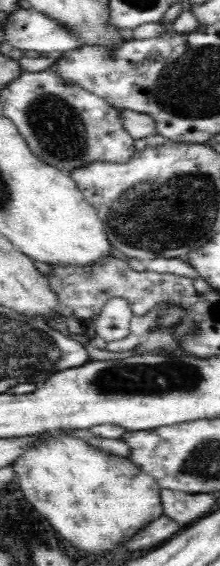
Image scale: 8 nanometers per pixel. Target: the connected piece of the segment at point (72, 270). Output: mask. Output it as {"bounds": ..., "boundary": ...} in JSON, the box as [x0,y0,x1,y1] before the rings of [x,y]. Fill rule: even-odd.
{"bounds":[39,256,195,327],"boundary":[[[114,256],[99,259],[97,263],[90,263],[89,267],[62,267],[52,265],[47,267],[43,263],[43,271],[39,274],[48,280],[50,290],[58,297],[58,319],[71,319],[71,323],[79,323],[79,327],[87,327],[87,323],[95,323],[95,315],[99,315],[101,307],[113,297],[123,297],[128,301],[133,315],[145,315],[151,307],[171,301],[184,303],[195,297],[193,279],[179,277],[171,273],[155,273],[145,270],[138,273],[131,269],[128,262]]]}

